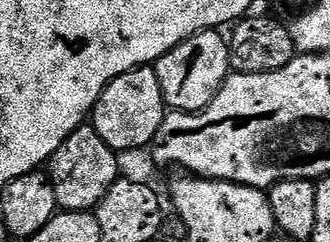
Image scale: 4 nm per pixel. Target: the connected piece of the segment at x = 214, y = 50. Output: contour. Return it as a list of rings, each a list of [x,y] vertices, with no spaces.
[[[218,29],[202,30],[201,33],[174,46],[154,63],[163,101],[172,111],[183,110],[192,114],[204,110],[223,87],[223,82],[231,70],[231,61],[227,51],[227,38],[219,34],[222,33]]]

